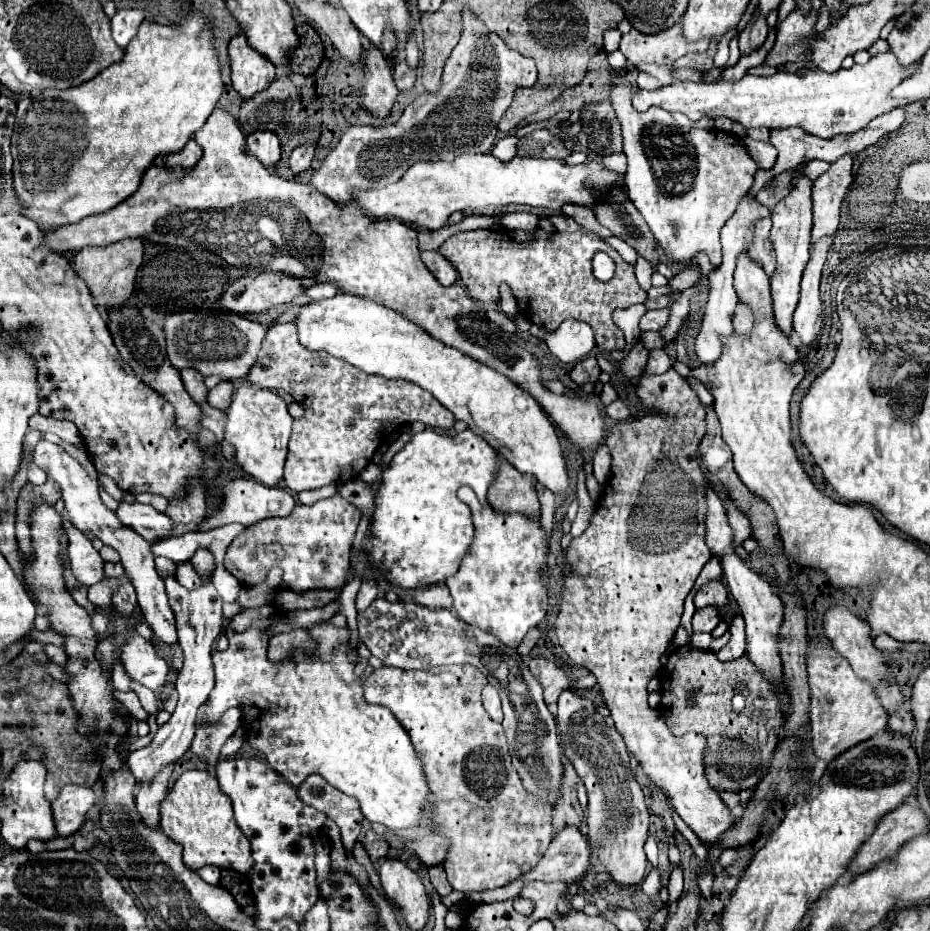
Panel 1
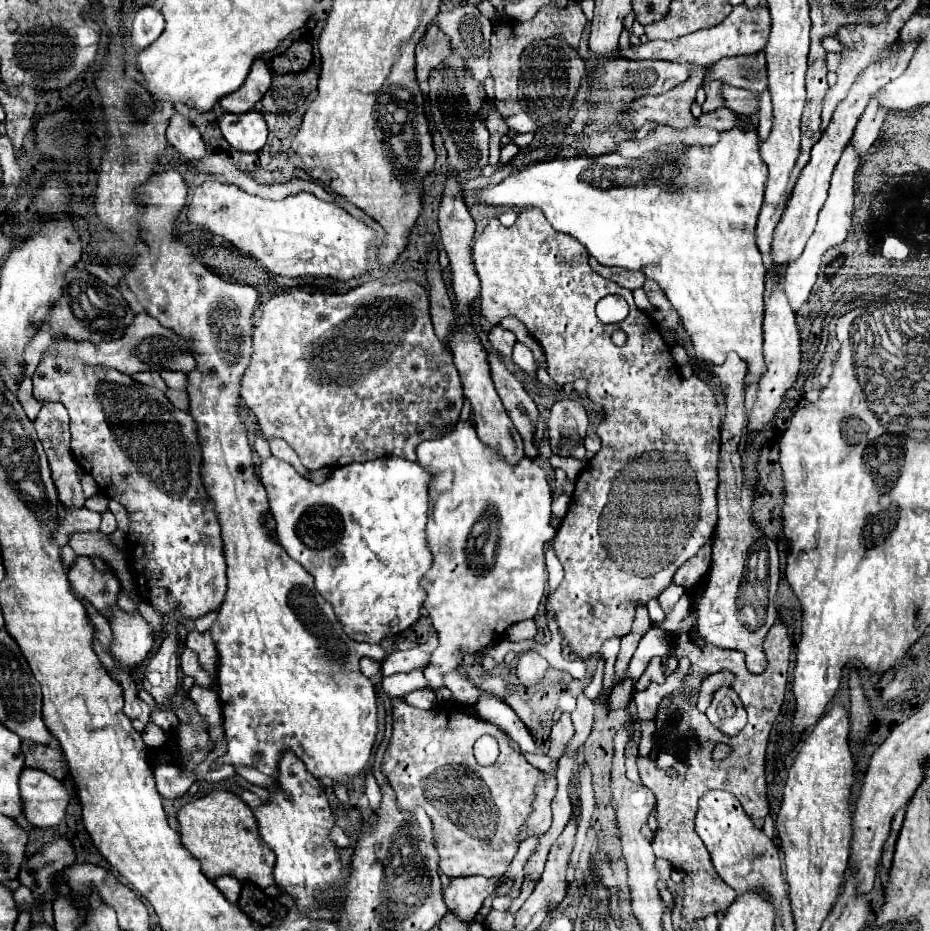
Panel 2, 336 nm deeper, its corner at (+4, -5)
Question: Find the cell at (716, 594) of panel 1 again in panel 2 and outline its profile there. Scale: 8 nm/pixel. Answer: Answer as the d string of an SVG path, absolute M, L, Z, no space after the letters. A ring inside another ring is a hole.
M712 538L698 550L696 556L686 560L686 564L682 564L676 570L674 582L680 584L684 590L690 590L690 584L698 584L698 580L702 580L702 576L708 572L710 562L712 562Z

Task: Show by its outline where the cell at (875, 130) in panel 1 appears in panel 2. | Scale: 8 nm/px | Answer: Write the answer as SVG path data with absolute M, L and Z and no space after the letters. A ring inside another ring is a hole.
M718 108L714 112L704 112L700 118L696 118L698 126L710 126L718 132L726 132L730 128L734 128L736 124L740 124L738 114L730 112L728 108Z

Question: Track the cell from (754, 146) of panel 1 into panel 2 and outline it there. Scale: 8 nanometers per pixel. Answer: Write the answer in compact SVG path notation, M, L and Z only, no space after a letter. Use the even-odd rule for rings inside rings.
M764 90L760 94L760 104L758 104L758 136L760 140L766 140L772 128L772 102L770 102L770 92Z

